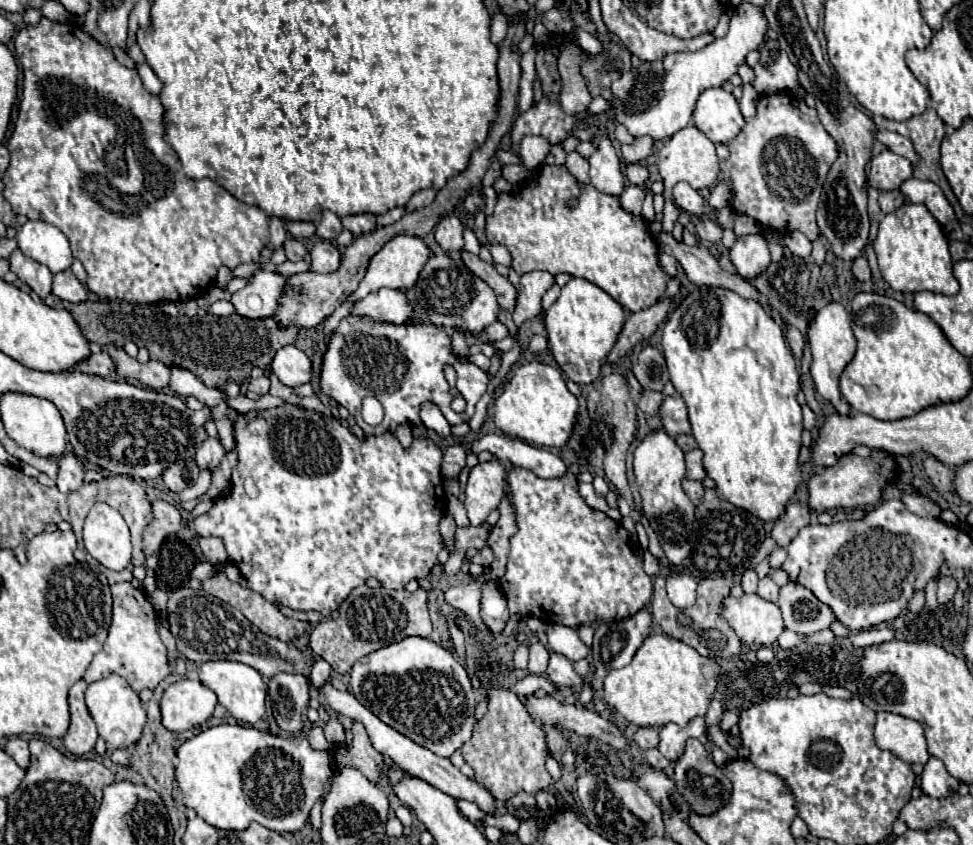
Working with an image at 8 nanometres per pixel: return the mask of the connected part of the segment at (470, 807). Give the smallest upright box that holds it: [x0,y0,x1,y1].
[456,801,486,823]

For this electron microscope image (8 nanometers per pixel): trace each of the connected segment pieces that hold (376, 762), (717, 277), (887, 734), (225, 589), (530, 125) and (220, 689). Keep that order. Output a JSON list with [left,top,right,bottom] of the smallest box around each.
[[332,723,384,783],[658,233,768,307],[874,711,930,763],[202,571,308,641],[510,99,576,145],[200,661,266,725]]

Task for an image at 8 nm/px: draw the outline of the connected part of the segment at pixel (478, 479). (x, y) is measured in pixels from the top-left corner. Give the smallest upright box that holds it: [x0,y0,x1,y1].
[464,461,506,525]

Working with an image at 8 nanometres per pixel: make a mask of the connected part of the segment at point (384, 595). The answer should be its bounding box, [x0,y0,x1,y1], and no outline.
[310,585,432,675]

